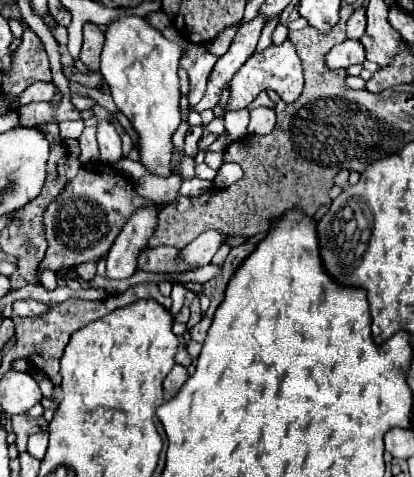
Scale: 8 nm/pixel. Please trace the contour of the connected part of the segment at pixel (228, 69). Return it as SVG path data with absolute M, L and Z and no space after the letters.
M257 16L255 20L251 20L251 22L247 22L245 26L239 28L239 32L235 34L235 40L229 46L229 50L213 66L213 72L211 72L211 76L207 80L205 96L193 108L189 107L189 113L192 111L201 113L203 110L207 110L207 108L215 108L217 106L217 102L221 100L221 94L229 86L233 74L255 52L255 46L257 46L257 40L261 36L263 26L265 26L263 18Z

